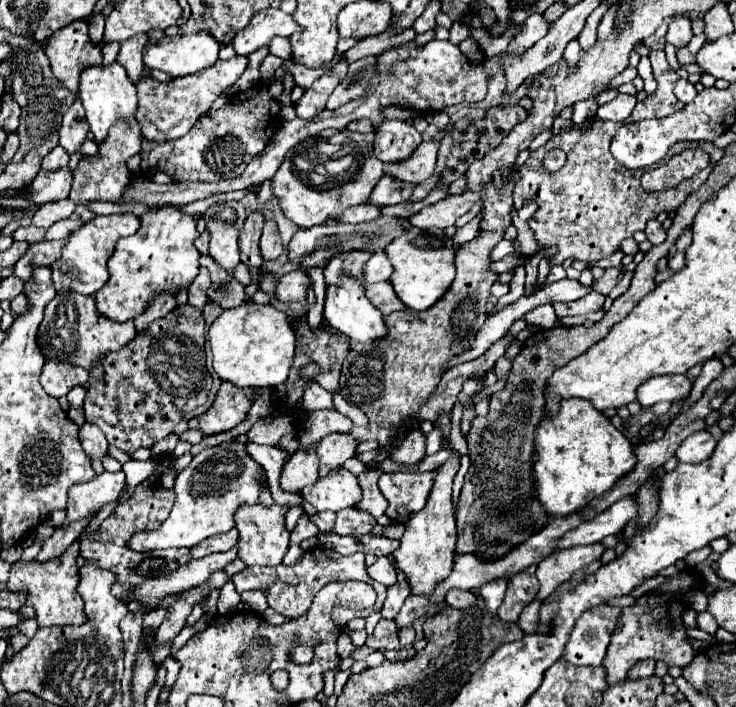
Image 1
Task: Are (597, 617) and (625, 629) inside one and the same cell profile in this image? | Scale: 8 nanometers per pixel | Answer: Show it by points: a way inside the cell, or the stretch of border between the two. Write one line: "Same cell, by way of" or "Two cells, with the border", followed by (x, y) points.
Two cells, with the border (603, 665), (603, 661), (606, 657), (606, 652), (612, 634), (616, 629), (618, 618), (622, 615), (623, 609)

